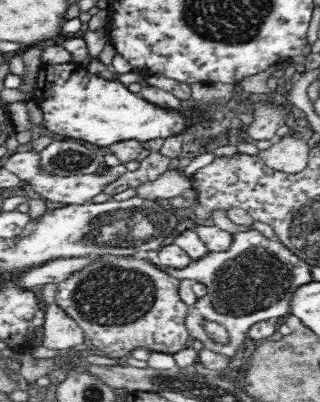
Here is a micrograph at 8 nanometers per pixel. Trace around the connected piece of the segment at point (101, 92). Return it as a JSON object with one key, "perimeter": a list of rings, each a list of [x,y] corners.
{"perimeter":[[[43,62],[37,74],[37,86],[33,99],[38,109],[42,111],[43,126],[50,131],[55,138],[71,139],[93,144],[94,147],[108,147],[114,142],[129,140],[146,141],[154,138],[166,139],[174,134],[180,135],[188,125],[190,114],[183,114],[180,109],[160,109],[157,105],[142,99],[139,94],[134,95],[122,82],[106,80],[92,75],[80,63],[46,63]]]}

